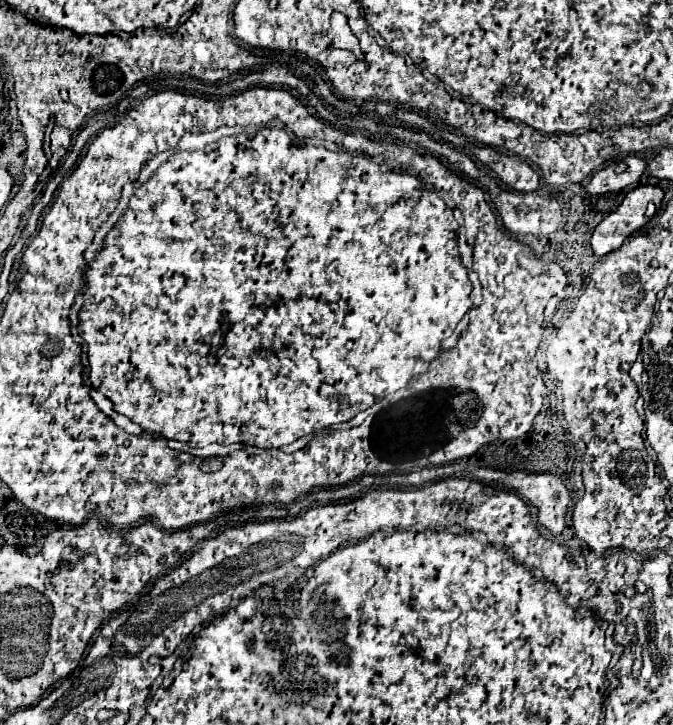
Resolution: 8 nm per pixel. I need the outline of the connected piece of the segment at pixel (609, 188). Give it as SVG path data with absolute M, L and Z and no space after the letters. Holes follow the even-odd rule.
M626 156L620 164L610 164L602 170L598 170L592 180L586 186L588 194L608 194L608 192L618 192L634 182L640 180L642 172L646 168L646 162L638 156ZM624 164L624 166L622 166Z

